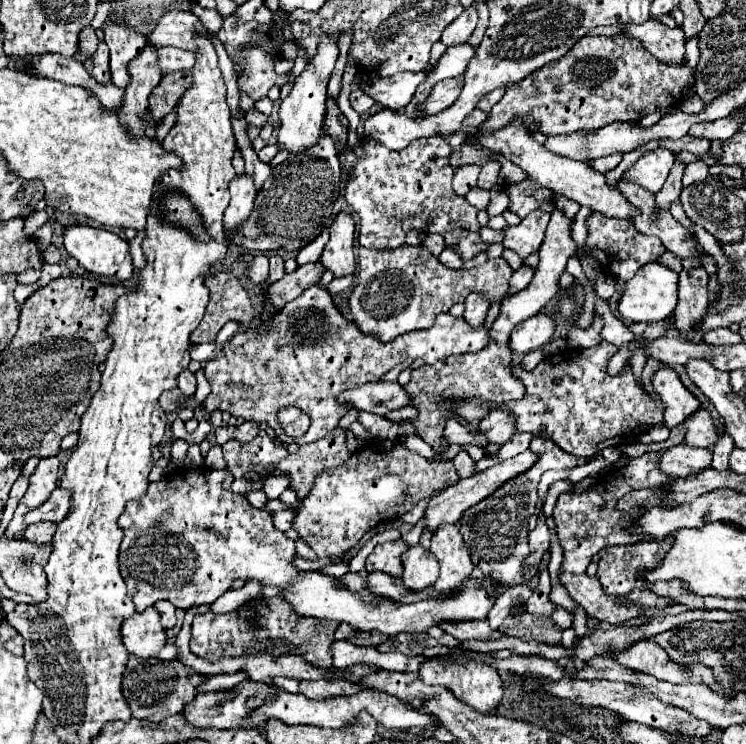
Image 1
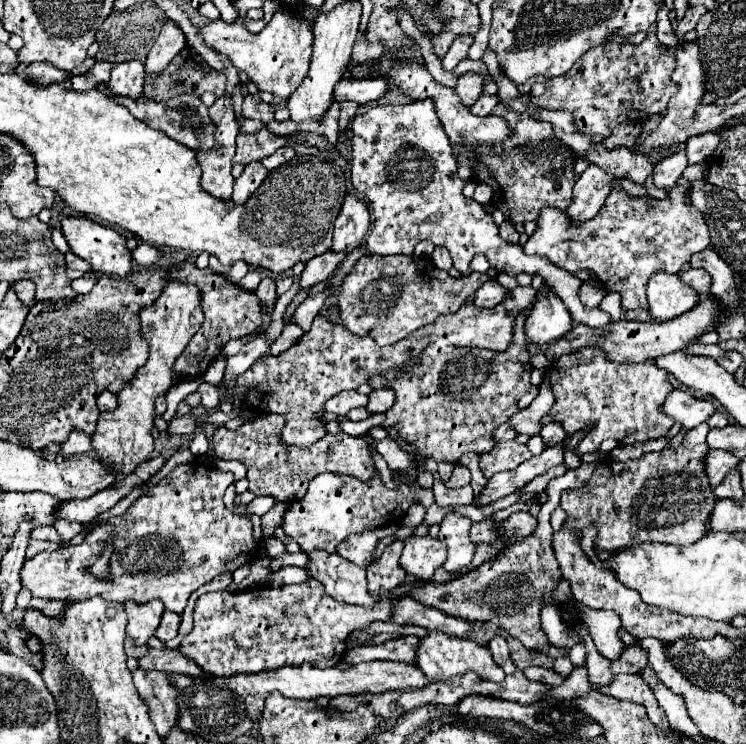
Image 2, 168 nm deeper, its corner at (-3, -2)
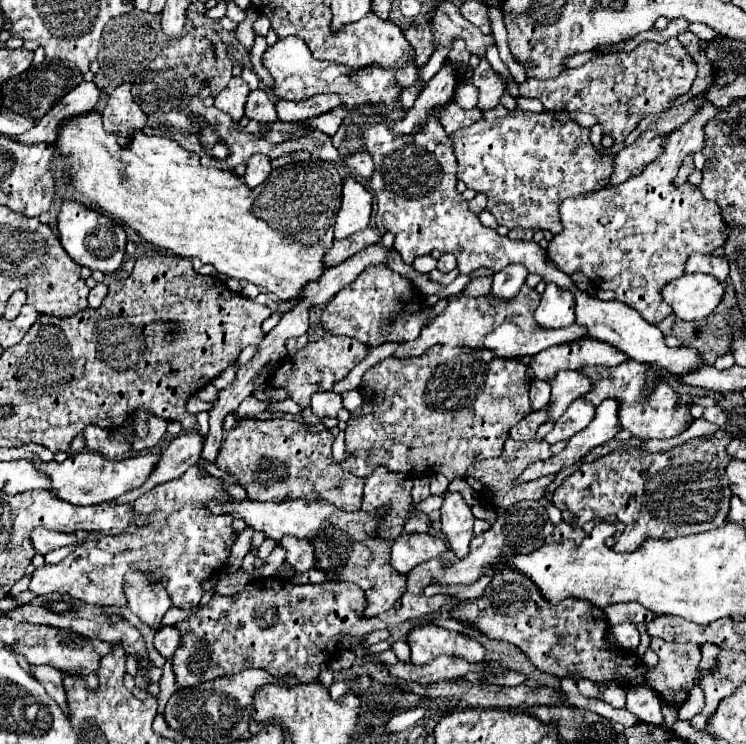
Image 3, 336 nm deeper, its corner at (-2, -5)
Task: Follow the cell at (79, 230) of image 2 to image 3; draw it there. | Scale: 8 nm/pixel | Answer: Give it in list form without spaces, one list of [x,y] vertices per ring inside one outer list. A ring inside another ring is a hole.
[[[64,202],[58,214],[58,232],[64,250],[76,264],[90,270],[100,270],[102,274],[114,274],[122,268],[126,254],[126,232],[118,222],[86,208],[80,202]]]

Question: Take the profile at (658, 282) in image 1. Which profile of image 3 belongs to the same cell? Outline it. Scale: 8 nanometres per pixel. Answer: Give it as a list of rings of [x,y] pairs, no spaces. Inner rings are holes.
[[[684,274],[668,282],[662,290],[662,300],[670,304],[672,314],[682,320],[706,318],[722,300],[724,284],[708,274]]]

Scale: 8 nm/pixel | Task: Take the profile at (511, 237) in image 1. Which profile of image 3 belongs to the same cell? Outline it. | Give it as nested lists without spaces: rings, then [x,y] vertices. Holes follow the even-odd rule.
[[[706,92],[696,94],[692,100],[698,104],[696,112],[666,136],[662,156],[616,188],[602,188],[582,198],[566,198],[560,206],[562,232],[548,242],[548,256],[562,272],[568,276],[574,272],[586,274],[600,290],[612,290],[618,302],[638,310],[650,324],[672,312],[662,302],[660,288],[684,274],[690,254],[710,254],[724,244],[718,204],[706,200],[696,186],[672,184],[684,156],[704,148],[706,122],[722,110],[706,98]]]

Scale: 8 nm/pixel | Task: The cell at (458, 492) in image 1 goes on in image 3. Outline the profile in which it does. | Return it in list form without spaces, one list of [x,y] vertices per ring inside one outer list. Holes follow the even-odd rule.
[[[612,398],[604,400],[596,408],[596,414],[594,414],[592,422],[582,432],[572,436],[568,440],[566,448],[560,454],[550,456],[548,460],[530,464],[518,476],[518,482],[530,482],[530,480],[536,480],[536,478],[542,478],[542,476],[548,476],[548,474],[556,474],[562,468],[568,468],[568,466],[576,464],[590,450],[594,450],[596,446],[602,446],[610,438],[614,438],[614,434],[618,430],[620,430],[620,426],[618,426],[618,402],[614,402]]]

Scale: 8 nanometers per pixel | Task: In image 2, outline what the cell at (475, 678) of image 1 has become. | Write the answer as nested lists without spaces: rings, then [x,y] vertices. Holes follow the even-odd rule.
[[[429,631],[419,641],[417,665],[431,681],[443,681],[443,679],[449,679],[451,675],[459,675],[465,671],[475,671],[481,679],[487,679],[487,681],[497,681],[497,683],[503,681],[503,669],[499,665],[495,665],[491,651],[487,647],[483,647],[471,639],[461,639],[461,637],[455,639],[455,637],[443,635],[441,631]]]

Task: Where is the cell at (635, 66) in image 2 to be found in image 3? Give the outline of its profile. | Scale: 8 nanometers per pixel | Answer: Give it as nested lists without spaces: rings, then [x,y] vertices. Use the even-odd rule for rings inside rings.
[[[670,38],[664,44],[642,42],[638,50],[630,54],[604,54],[588,60],[580,68],[566,68],[554,80],[532,80],[520,84],[520,94],[538,98],[546,110],[578,110],[598,118],[604,136],[612,136],[614,142],[622,142],[636,124],[648,114],[662,114],[668,104],[690,90],[696,78],[696,64],[690,60],[678,38]]]

